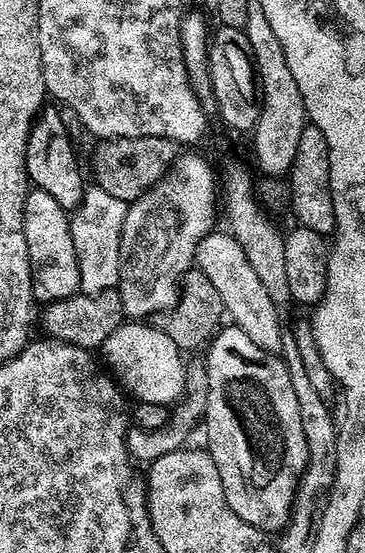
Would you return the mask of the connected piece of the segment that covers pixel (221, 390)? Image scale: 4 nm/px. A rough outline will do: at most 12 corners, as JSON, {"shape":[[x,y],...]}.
{"shape":[[235,325],[202,423],[228,507],[288,524],[308,461],[292,371]]}

